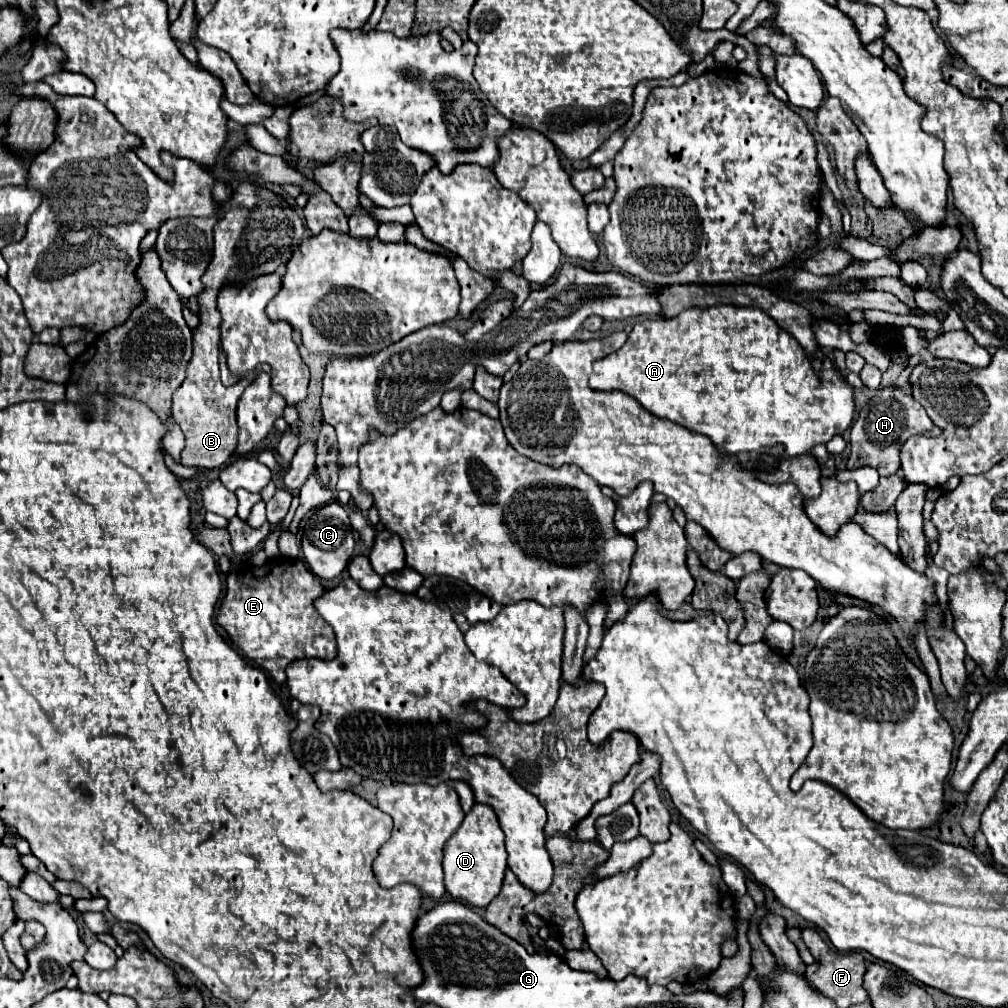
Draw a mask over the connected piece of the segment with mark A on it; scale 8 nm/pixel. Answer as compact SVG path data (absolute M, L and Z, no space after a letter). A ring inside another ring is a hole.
M712 306L706 310L690 308L690 310L680 312L676 318L658 318L658 320L644 320L644 322L634 324L632 332L628 334L628 340L624 342L624 346L620 350L594 362L590 386L592 388L620 388L622 392L634 396L646 410L650 410L658 418L666 418L670 422L686 426L692 432L708 436L712 440L712 444L716 446L716 450L724 456L736 456L740 452L758 450L762 446L774 446L778 442L788 446L790 456L798 456L798 454L810 452L816 444L826 444L834 434L842 434L850 426L852 416L854 416L852 386L844 378L840 378L838 370L834 368L834 362L822 350L816 352L816 356L824 360L822 365L824 370L820 370L820 372L814 372L814 368L810 366L810 360L806 358L804 348L796 342L796 338L792 338L792 334L788 334L784 328L780 328L764 310L736 308L736 306Z

